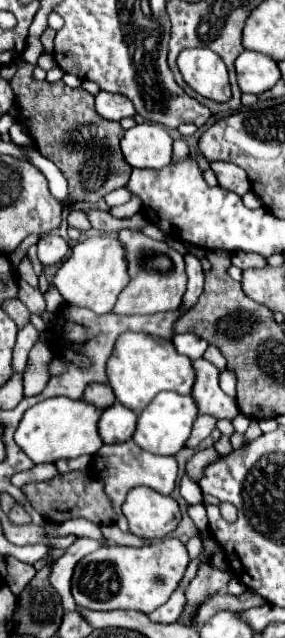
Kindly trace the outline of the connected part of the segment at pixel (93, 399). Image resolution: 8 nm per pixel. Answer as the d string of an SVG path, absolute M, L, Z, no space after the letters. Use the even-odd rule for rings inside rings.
M92 383L88 385L88 389L84 391L84 401L88 403L94 403L98 409L108 409L116 397L112 393L112 389L106 389L108 385L102 385L102 383Z

